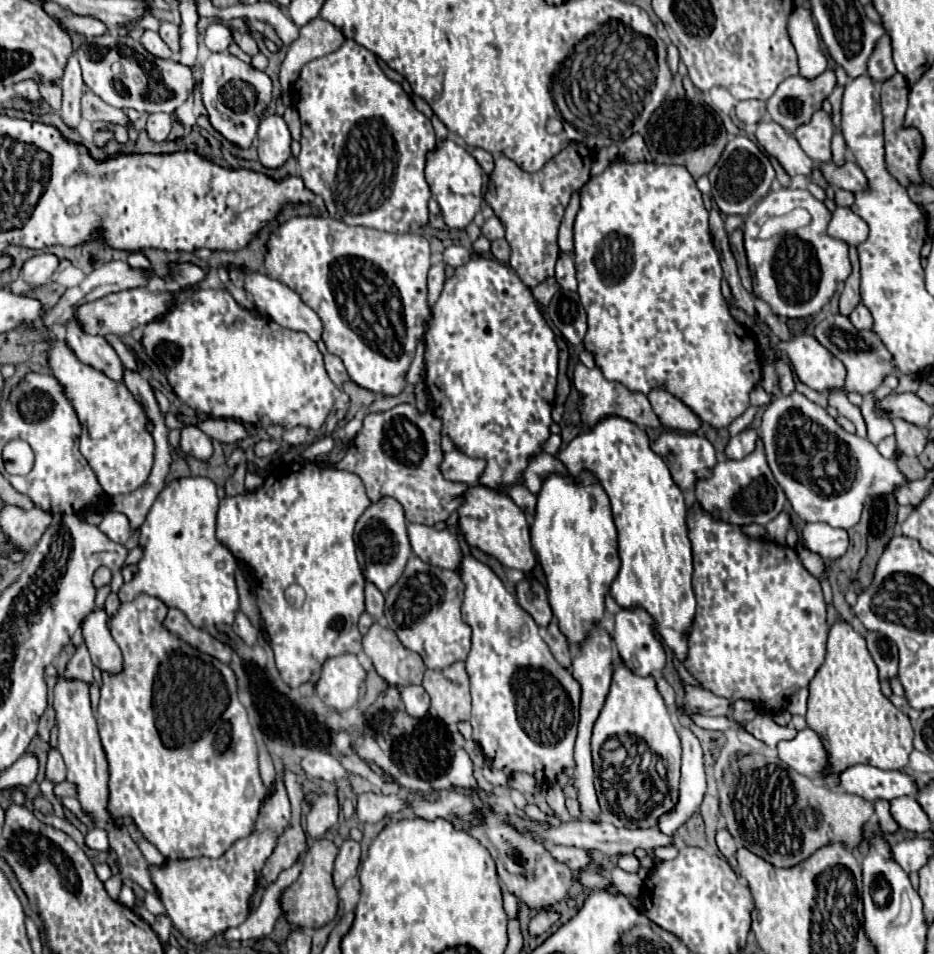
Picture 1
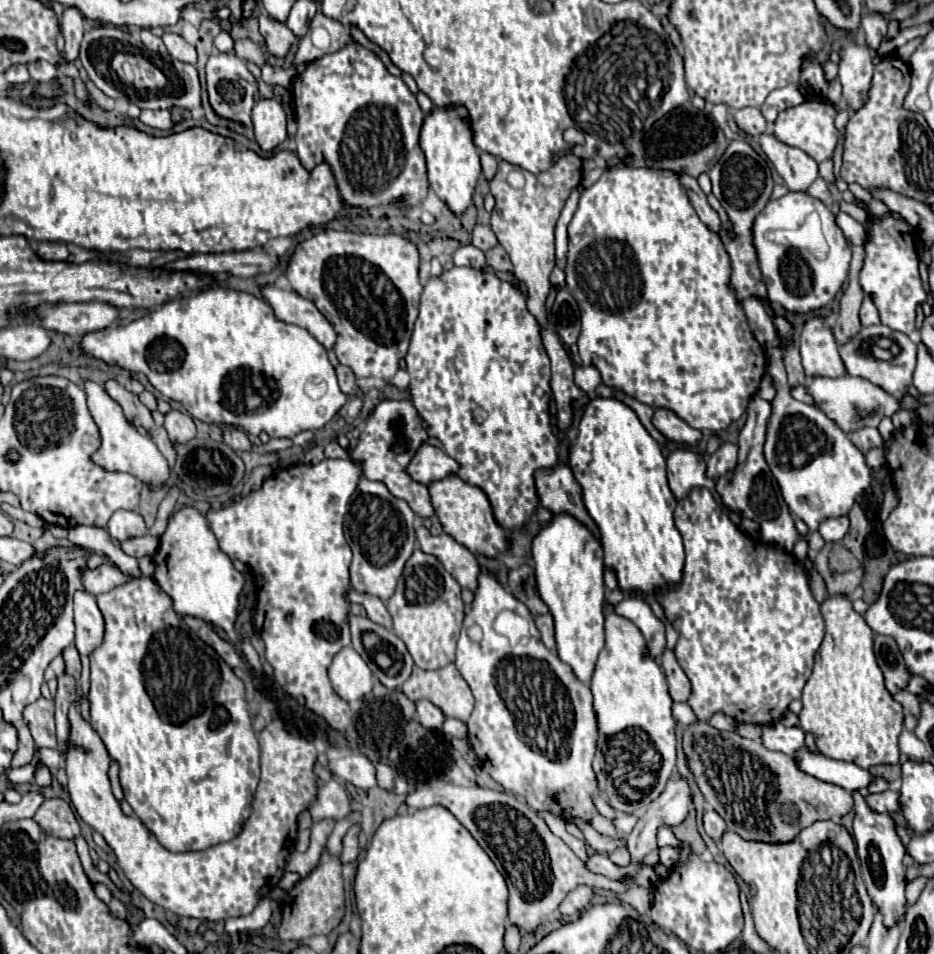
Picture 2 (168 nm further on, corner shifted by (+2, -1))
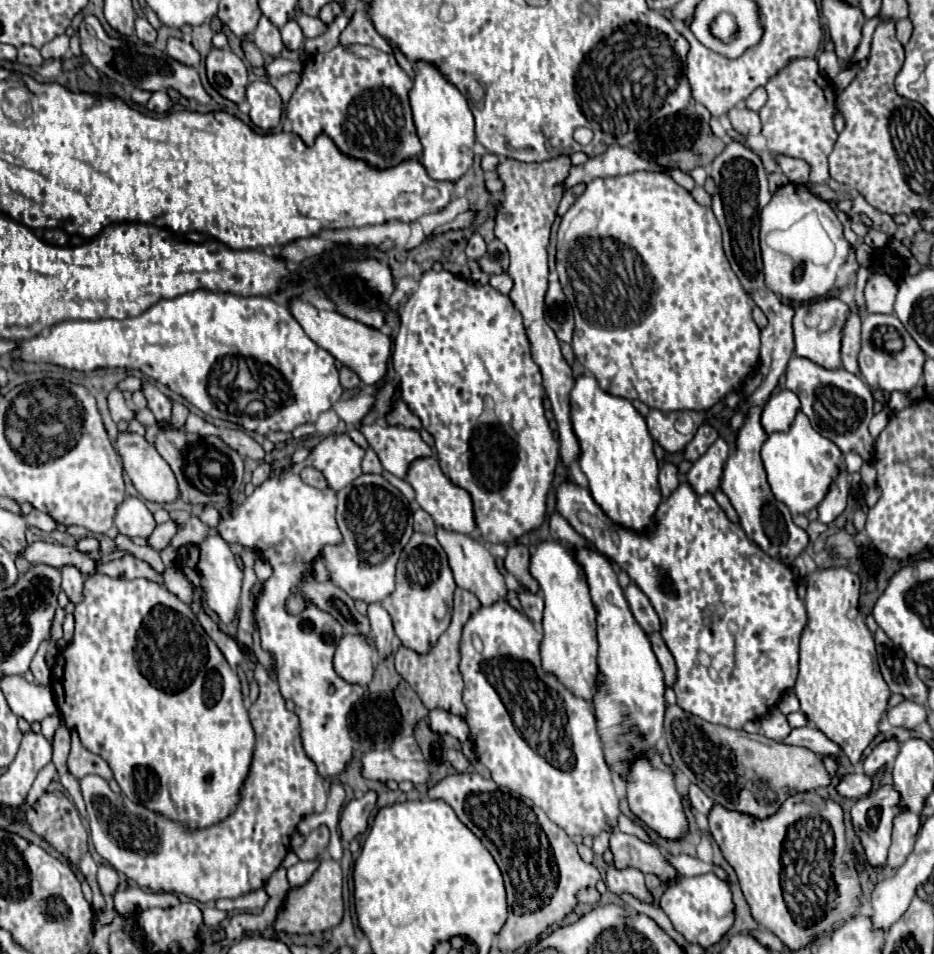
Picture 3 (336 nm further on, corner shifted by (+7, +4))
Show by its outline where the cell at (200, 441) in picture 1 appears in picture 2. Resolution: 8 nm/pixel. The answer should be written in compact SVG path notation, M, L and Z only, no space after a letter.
M169 410L165 414L165 428L169 432L171 442L189 442L191 438L195 438L193 418L179 410Z

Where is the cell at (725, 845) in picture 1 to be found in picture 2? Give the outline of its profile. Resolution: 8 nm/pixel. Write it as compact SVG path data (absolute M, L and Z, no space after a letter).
M705 808L705 812L703 812L703 826L705 826L705 832L707 832L715 842L719 842L719 840L721 840L721 834L727 830L725 820L723 820L713 808Z

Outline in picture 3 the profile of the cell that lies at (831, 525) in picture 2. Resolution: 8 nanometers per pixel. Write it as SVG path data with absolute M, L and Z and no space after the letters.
M842 471L840 477L830 487L826 499L818 505L820 521L832 523L838 515L842 515L842 511L846 509L846 499L848 499L848 485L846 485L846 471Z

